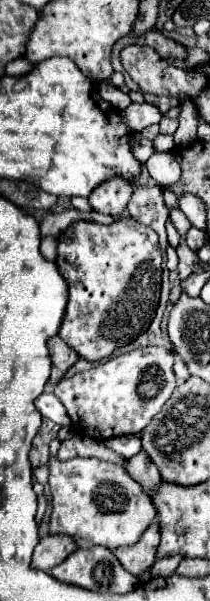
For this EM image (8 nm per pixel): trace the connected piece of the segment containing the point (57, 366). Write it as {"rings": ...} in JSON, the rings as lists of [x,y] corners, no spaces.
{"rings":[[[58,335],[48,339],[48,351],[50,351],[50,357],[52,357],[52,375],[50,375],[50,381],[58,383],[60,377],[66,373],[66,369],[78,361],[78,355]]]}

